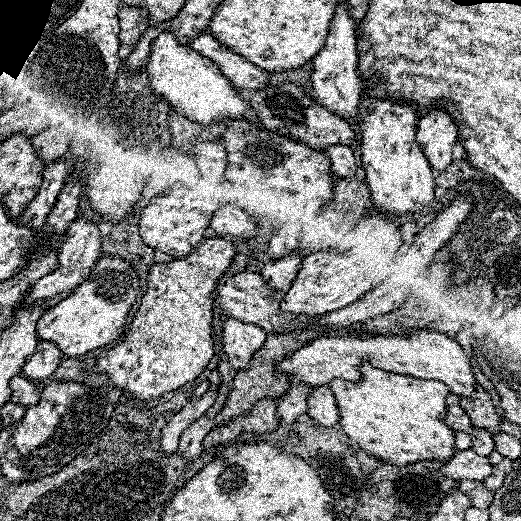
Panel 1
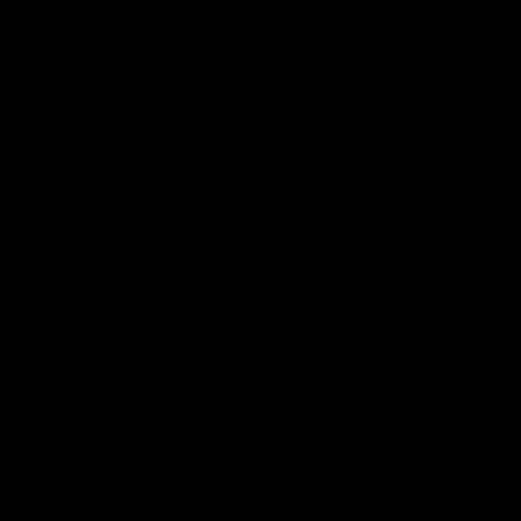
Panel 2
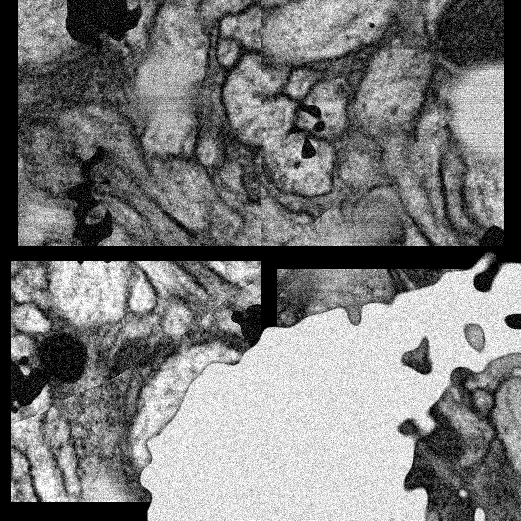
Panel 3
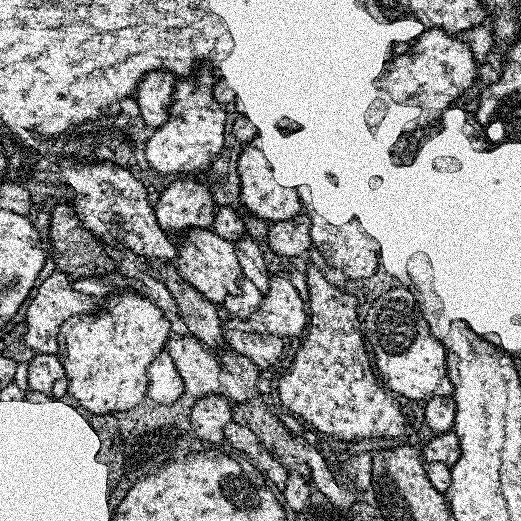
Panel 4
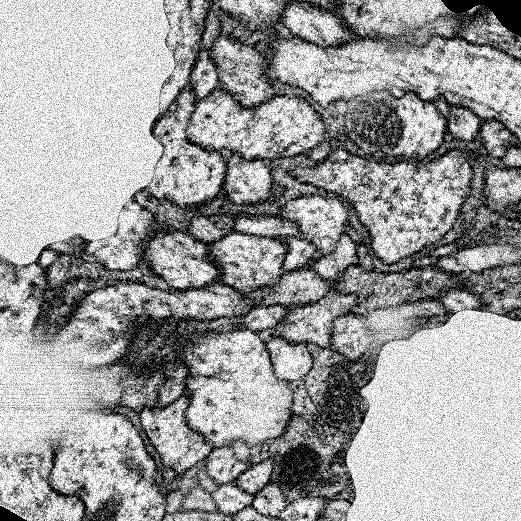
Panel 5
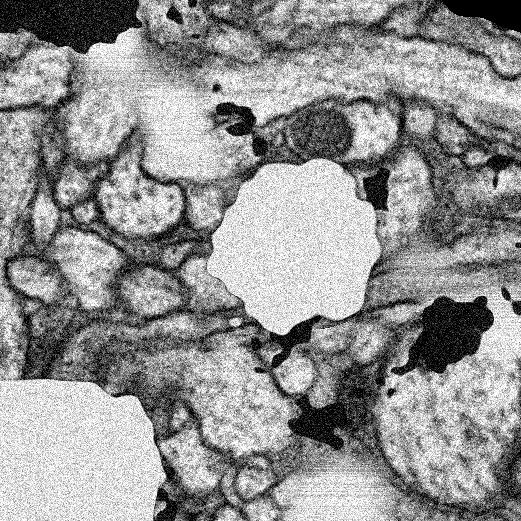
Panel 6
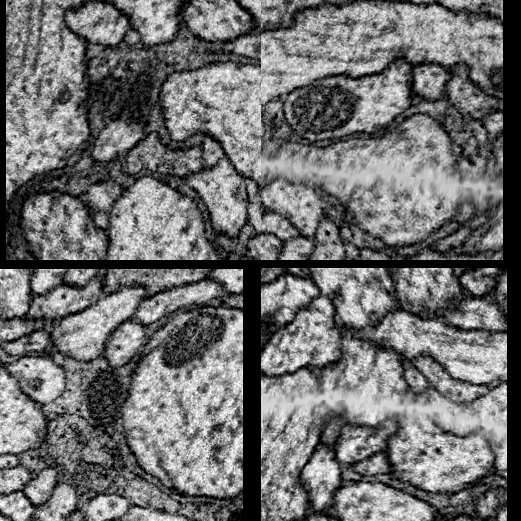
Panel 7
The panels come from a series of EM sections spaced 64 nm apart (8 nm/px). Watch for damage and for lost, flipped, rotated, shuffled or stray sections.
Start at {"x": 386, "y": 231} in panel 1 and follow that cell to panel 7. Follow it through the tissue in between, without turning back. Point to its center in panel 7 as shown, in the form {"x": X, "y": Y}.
{"x": 214, "y": 15}

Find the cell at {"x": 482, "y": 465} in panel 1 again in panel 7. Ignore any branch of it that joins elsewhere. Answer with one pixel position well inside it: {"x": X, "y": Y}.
{"x": 38, "y": 490}

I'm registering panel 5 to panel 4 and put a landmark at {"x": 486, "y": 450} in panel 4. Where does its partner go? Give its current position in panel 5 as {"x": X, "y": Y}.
{"x": 514, "y": 103}

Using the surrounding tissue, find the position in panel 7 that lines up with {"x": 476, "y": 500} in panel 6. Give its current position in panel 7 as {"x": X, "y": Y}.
{"x": 223, "y": 487}

